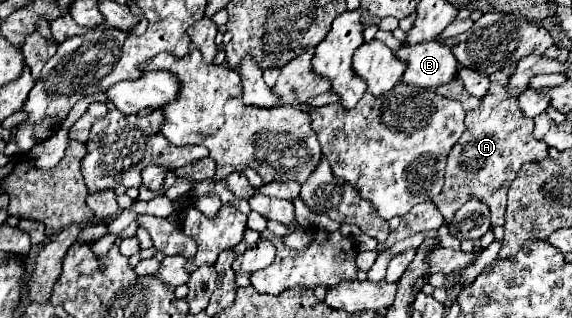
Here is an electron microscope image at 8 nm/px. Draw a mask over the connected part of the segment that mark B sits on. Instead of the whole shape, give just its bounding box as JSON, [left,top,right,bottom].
[395,40,459,90]

